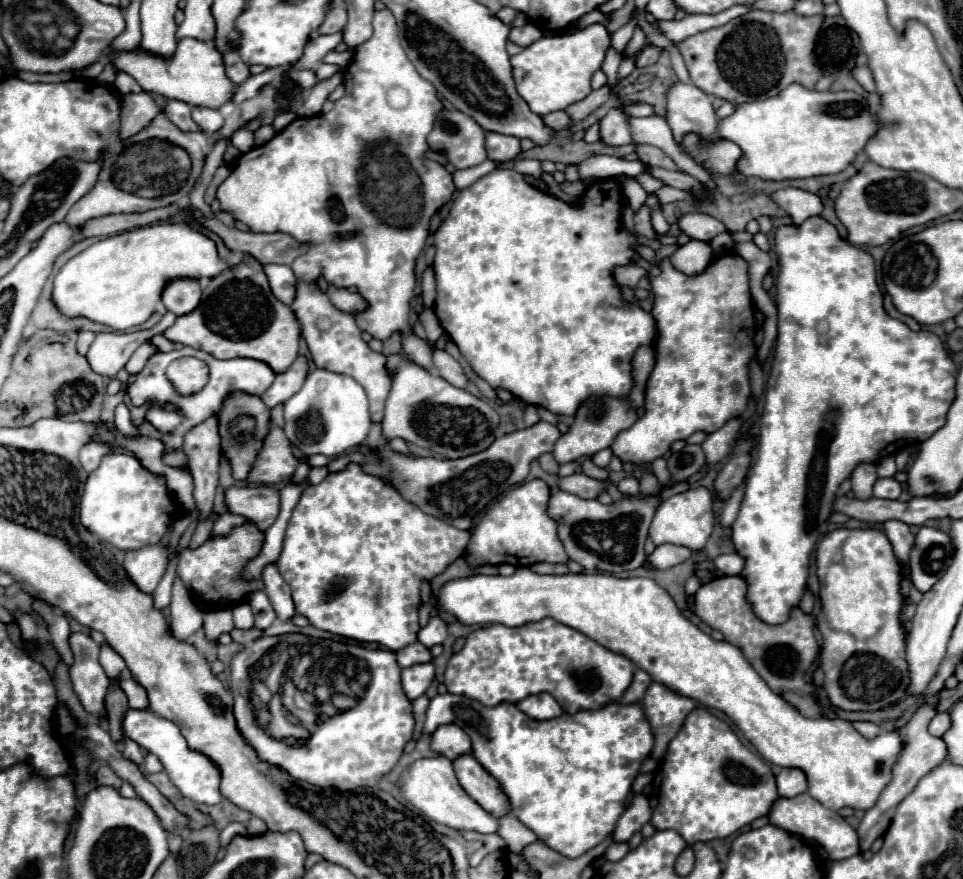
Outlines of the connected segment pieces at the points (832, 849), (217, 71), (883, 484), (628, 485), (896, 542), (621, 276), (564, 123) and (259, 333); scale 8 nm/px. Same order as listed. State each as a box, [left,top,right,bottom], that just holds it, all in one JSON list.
[[769,794,859,860],[113,38,235,108],[873,478,901,500],[617,476,639,496],[883,520,913,564],[613,266,647,288],[545,110,571,130],[165,258,301,372]]

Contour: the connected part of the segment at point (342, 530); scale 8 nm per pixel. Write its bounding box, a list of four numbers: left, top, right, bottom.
[277,464,471,652]

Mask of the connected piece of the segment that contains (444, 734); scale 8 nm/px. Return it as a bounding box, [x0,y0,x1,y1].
[431,724,473,760]

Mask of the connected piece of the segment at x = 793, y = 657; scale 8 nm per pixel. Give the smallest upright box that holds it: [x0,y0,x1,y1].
[695,576,821,718]

